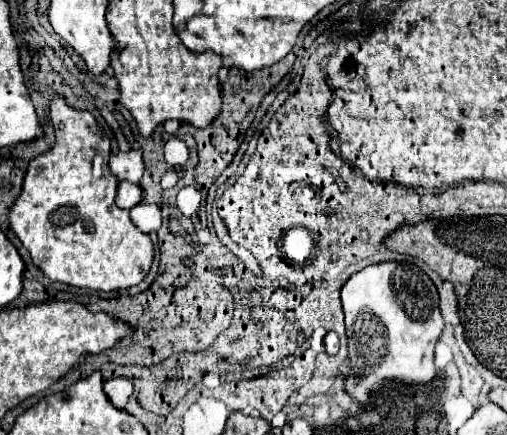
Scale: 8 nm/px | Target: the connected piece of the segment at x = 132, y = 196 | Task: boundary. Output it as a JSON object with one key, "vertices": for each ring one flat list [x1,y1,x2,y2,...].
{"vertices":[[119,182,119,190,117,190,117,206,119,208,127,208,131,210,135,204,139,204,143,200,143,190,141,186,133,184,133,182]]}

